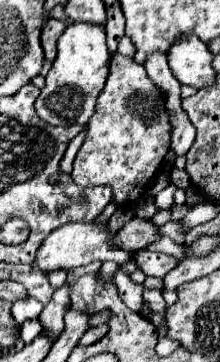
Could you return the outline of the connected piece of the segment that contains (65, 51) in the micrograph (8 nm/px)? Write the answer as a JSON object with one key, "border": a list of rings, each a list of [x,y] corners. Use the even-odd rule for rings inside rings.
{"border":[[[71,24],[65,28],[57,42],[57,58],[45,76],[45,88],[35,100],[35,110],[39,118],[53,126],[85,126],[95,112],[97,96],[107,80],[109,50],[105,44],[105,30],[95,24]]]}

